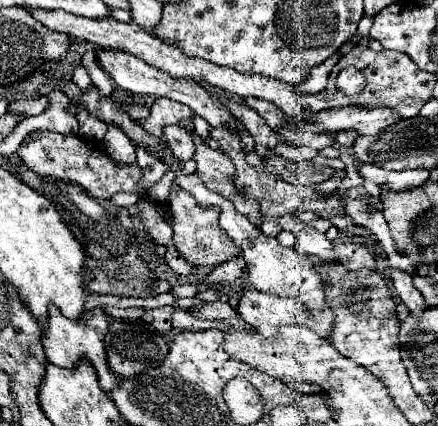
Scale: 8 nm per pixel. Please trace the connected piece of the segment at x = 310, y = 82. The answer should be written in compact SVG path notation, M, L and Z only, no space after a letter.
M333 53L325 63L321 63L319 67L315 67L315 71L311 71L311 75L305 79L303 87L305 87L307 91L311 91L311 93L319 93L319 91L323 91L325 85L327 85L329 73L331 73L333 65L335 65L339 59L341 59L341 55L339 55L339 53Z

